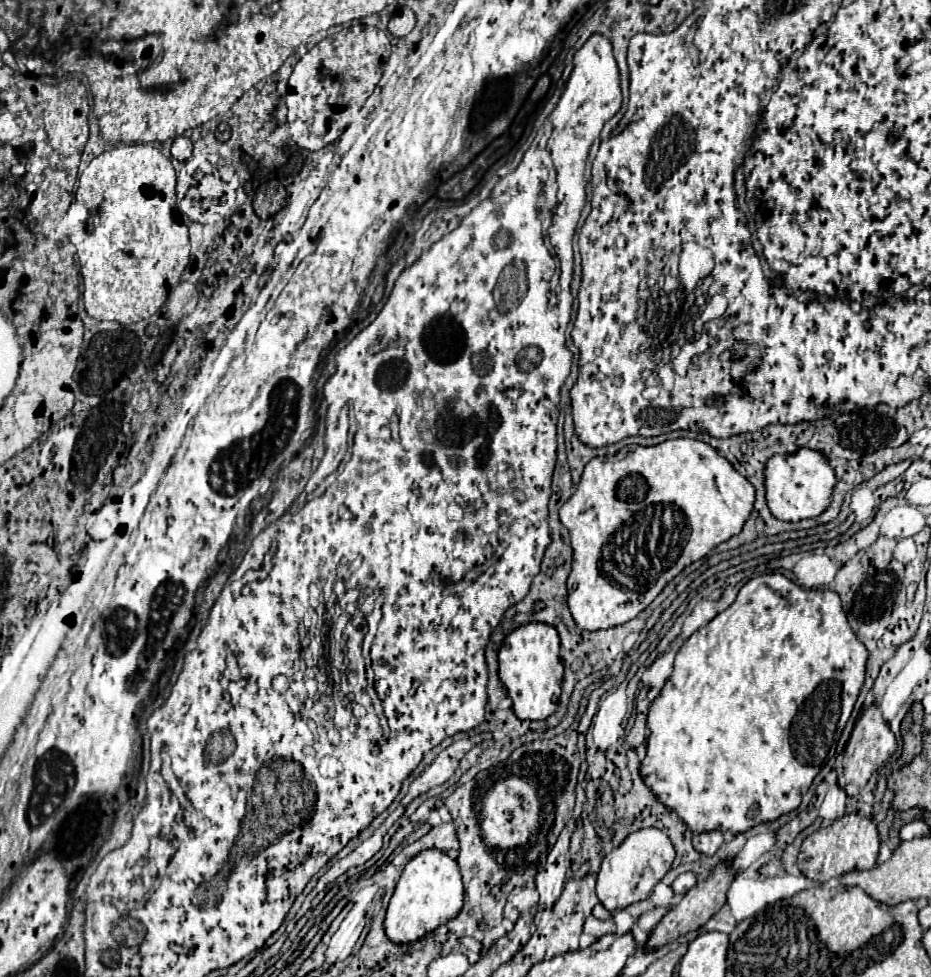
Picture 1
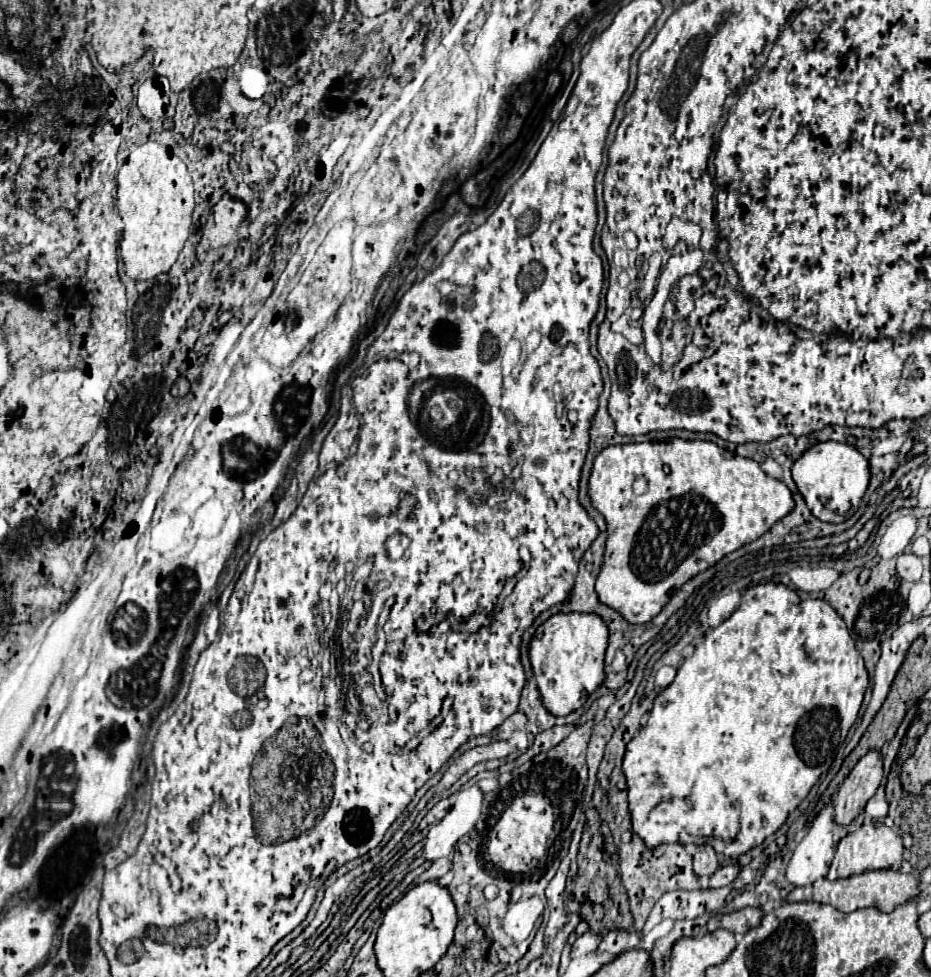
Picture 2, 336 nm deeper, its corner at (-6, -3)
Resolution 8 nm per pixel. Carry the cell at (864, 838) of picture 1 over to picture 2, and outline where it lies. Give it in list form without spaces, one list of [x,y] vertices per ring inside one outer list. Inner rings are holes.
[[[884,823],[862,825],[854,833],[848,833],[846,837],[840,839],[838,851],[836,851],[834,861],[830,865],[830,871],[828,871],[828,879],[842,879],[842,877],[850,877],[856,873],[872,871],[872,869],[898,871],[900,863],[902,863],[902,853],[904,853],[904,845],[902,845],[902,839],[896,831],[886,827]]]

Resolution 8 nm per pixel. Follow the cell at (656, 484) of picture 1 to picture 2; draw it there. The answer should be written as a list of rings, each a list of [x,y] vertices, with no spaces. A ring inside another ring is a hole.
[[[682,439],[606,447],[594,459],[588,497],[594,509],[602,513],[608,527],[604,563],[596,579],[596,595],[600,603],[612,607],[634,625],[648,623],[660,613],[674,589],[720,561],[724,555],[758,539],[794,509],[788,487],[778,479],[766,477],[754,459],[734,455],[710,441]],[[664,465],[670,467],[670,475],[664,473]],[[638,477],[648,479],[648,491],[644,495],[636,495],[632,489],[632,483]]]

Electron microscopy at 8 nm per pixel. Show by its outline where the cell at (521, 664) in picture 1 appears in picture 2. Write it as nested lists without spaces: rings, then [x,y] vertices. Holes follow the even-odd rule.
[[[556,613],[544,621],[530,641],[530,665],[538,683],[542,705],[556,717],[580,709],[588,695],[604,681],[604,651],[608,629],[604,621],[592,613]]]

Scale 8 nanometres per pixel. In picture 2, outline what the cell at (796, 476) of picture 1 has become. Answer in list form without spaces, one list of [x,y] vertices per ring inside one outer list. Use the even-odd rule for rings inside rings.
[[[826,441],[810,447],[802,457],[792,465],[792,479],[804,497],[810,513],[826,523],[842,523],[858,509],[860,499],[864,497],[870,481],[868,459],[860,455],[852,445]]]

